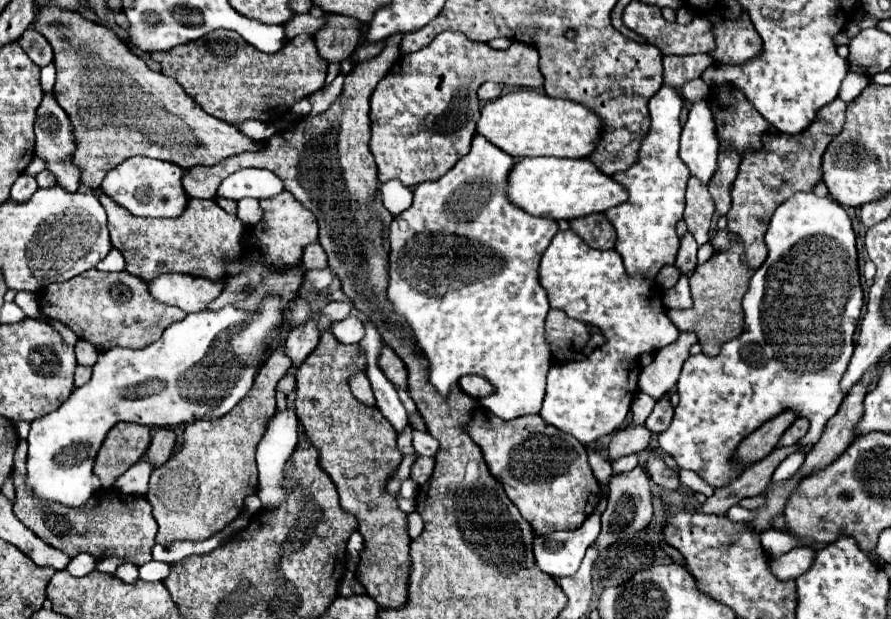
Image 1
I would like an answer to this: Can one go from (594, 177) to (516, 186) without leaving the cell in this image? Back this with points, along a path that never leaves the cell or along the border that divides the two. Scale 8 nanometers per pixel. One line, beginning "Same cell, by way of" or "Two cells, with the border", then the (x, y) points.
Same cell, by way of (570, 190)

